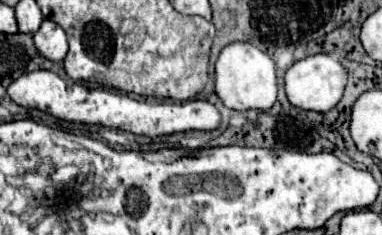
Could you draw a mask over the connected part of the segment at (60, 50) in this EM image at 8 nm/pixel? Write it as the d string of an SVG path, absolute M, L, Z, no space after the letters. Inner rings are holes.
M44 19L40 29L34 33L34 45L50 61L62 61L68 53L68 41L66 33L60 25L56 25L52 19Z

